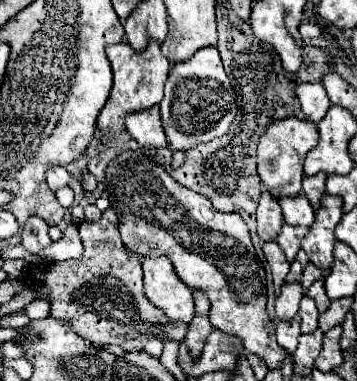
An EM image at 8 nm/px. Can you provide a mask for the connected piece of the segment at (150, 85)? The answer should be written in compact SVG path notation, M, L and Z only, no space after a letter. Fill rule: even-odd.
M150 42L150 46L144 52L132 50L128 44L112 44L106 46L106 56L110 60L112 72L114 72L114 86L110 92L108 102L104 104L100 116L98 116L98 130L102 134L118 134L124 132L124 118L128 112L148 110L154 104L160 104L164 98L164 82L170 70L170 62L160 52L160 46L156 42Z

